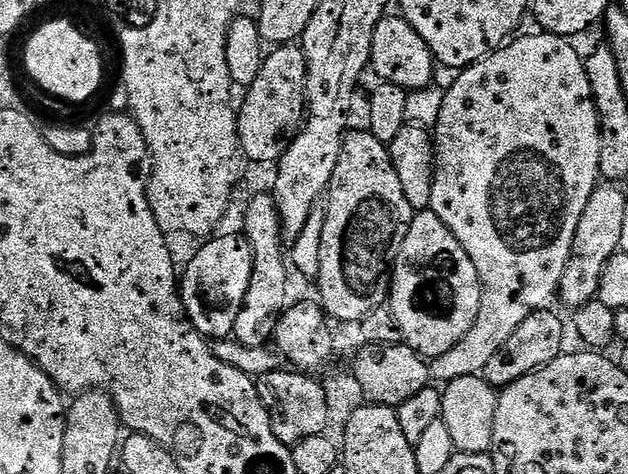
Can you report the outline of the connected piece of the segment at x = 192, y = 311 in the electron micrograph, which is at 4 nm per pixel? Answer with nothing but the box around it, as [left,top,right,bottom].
[178,234,254,341]

